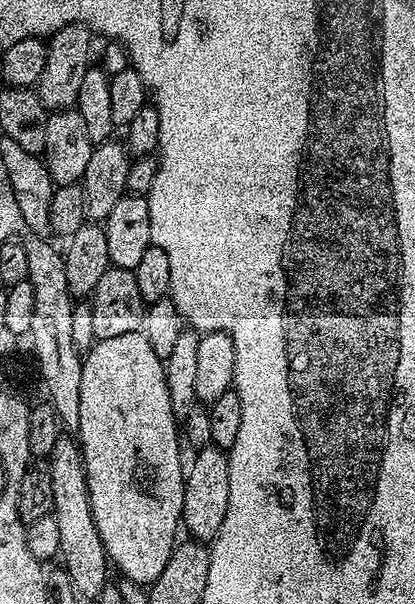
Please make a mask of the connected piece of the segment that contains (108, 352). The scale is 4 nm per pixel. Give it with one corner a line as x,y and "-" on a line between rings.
131,332
130,334
118,334
118,338
106,338
96,340
92,348
83,357
82,366
82,410
80,411
80,431
78,433
78,445
80,453
84,456
84,469
88,475
88,493
90,494
90,506
94,526
98,528
98,538
102,538
102,546
106,550
109,561
121,573
125,580
132,580
141,586
150,586
166,570
166,562
170,562
170,554
178,543
178,535
182,528
184,514
184,477
186,475
185,461
180,461
180,444
182,448
182,432
178,427
178,421
174,410
170,406
170,390
166,388
166,374
164,373
164,361
154,354
150,342
146,342
143,332

